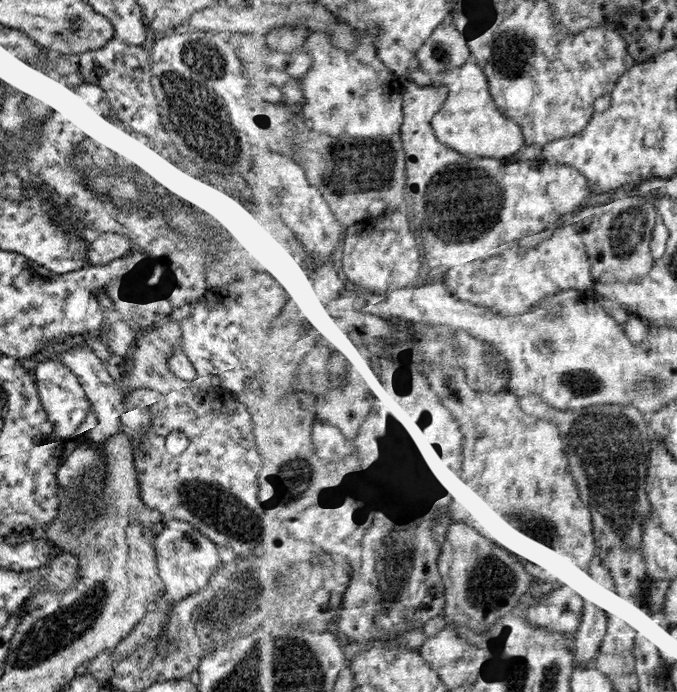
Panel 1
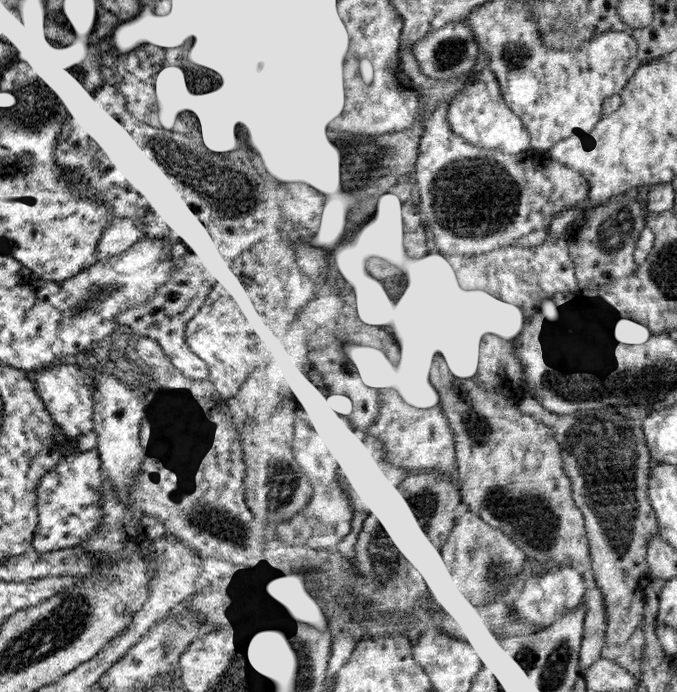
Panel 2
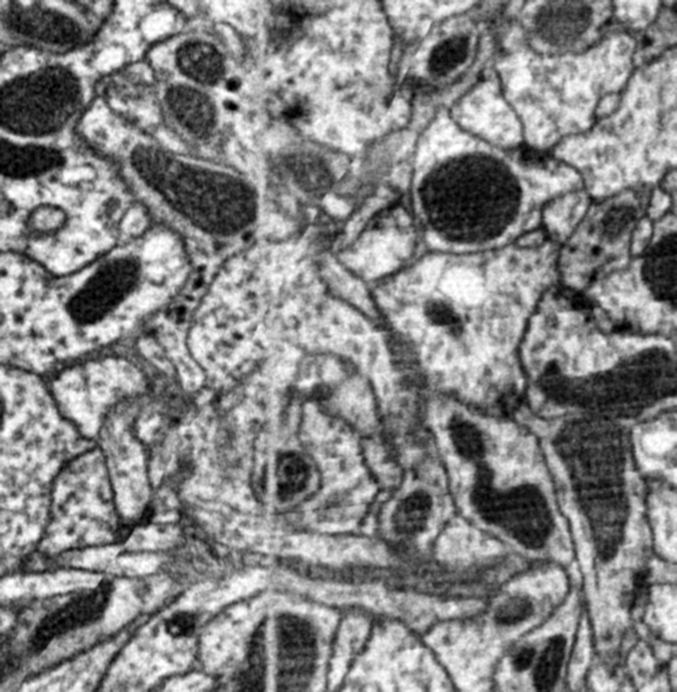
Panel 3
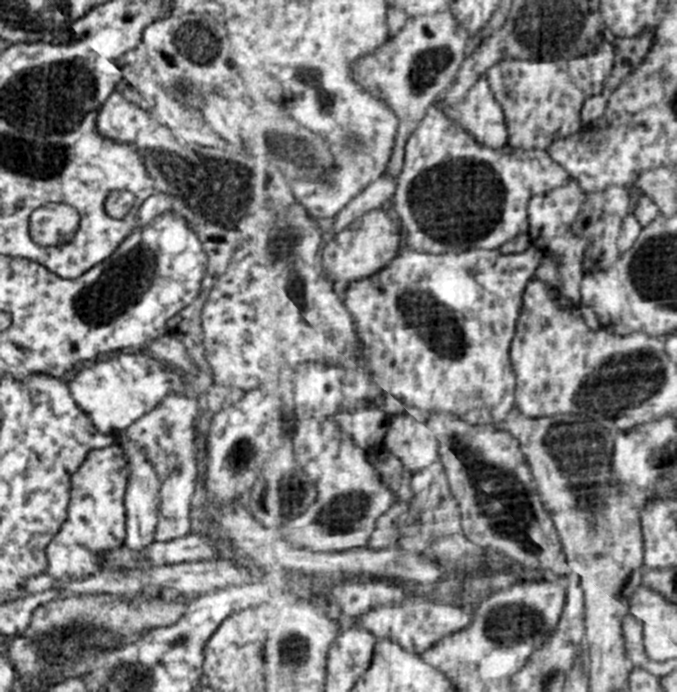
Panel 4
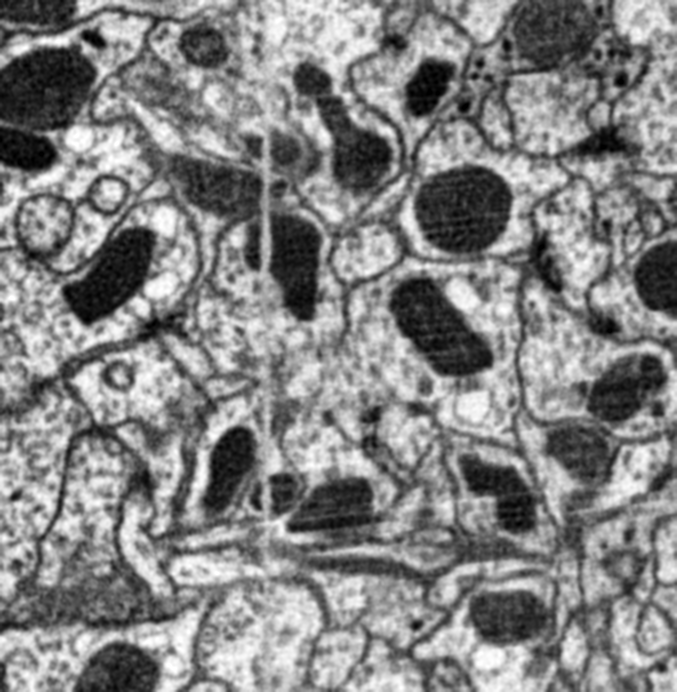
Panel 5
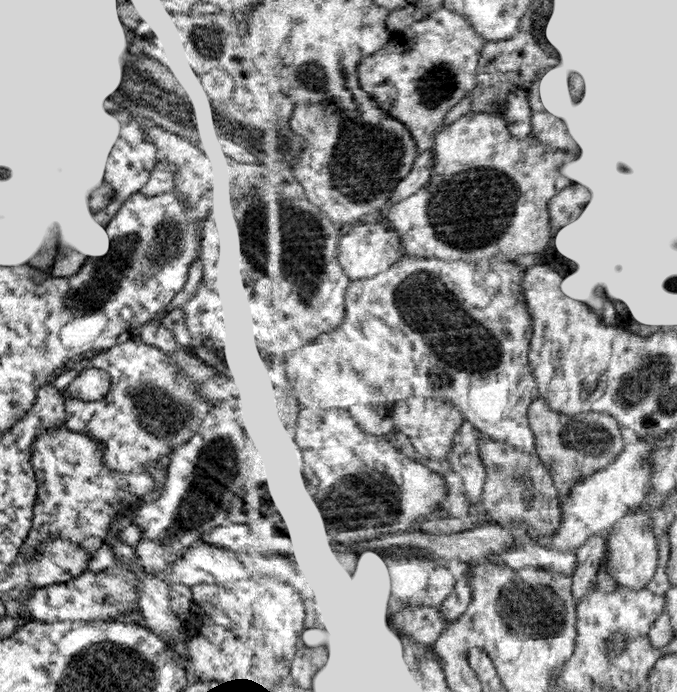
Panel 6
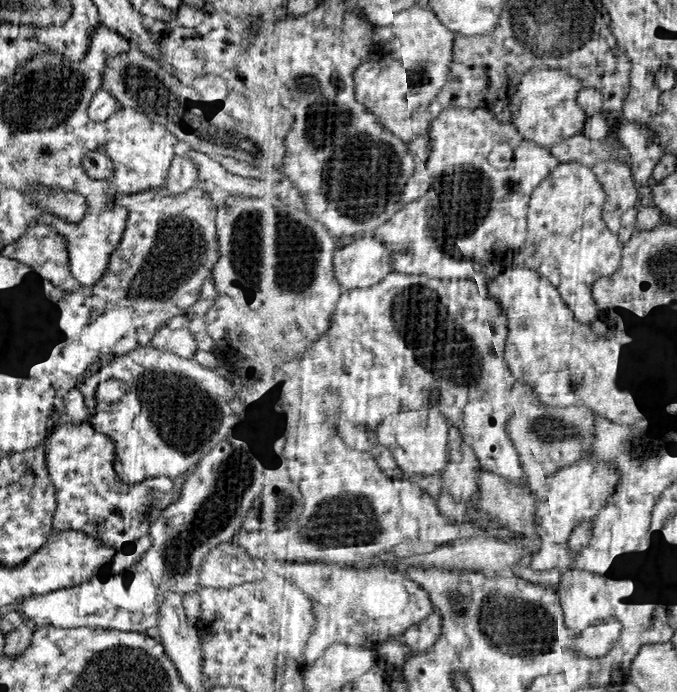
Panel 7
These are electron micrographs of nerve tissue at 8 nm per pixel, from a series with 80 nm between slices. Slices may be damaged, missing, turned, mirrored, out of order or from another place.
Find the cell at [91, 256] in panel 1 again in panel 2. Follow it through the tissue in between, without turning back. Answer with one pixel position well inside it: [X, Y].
[121, 233]

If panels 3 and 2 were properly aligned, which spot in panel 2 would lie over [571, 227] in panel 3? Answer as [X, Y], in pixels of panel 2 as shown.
[573, 229]

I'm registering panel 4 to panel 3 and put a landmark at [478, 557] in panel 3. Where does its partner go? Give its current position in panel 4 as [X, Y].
[480, 572]

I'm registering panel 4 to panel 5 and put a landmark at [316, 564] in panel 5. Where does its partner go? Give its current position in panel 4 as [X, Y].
[323, 571]

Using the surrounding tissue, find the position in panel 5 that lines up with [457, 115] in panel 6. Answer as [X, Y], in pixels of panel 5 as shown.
[443, 120]

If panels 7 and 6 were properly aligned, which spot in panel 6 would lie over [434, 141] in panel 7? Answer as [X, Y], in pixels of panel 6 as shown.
[449, 148]

